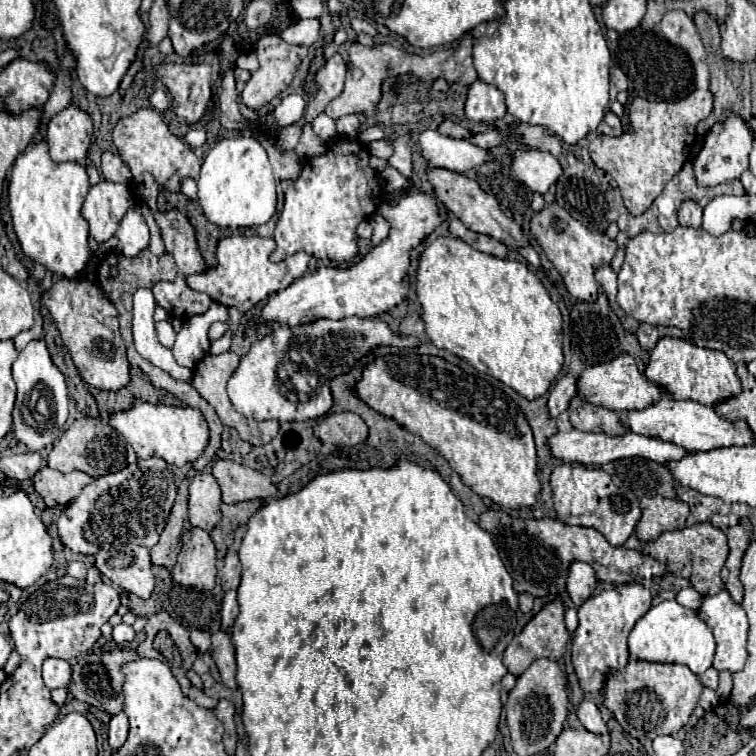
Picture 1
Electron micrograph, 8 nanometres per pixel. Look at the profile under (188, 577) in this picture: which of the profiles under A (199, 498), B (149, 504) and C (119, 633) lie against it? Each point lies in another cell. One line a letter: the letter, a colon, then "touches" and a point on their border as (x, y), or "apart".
A: touches (199, 527)
B: apart
C: apart

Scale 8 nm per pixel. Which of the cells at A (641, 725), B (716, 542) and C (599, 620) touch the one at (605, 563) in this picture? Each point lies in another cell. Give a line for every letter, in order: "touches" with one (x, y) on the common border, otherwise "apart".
A: apart
B: touches (656, 559)
C: touches (628, 583)

